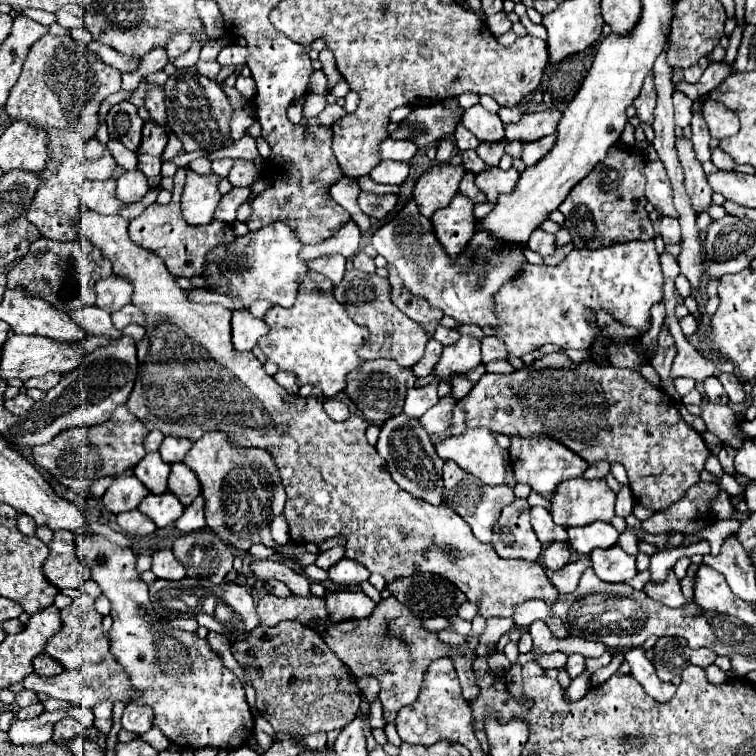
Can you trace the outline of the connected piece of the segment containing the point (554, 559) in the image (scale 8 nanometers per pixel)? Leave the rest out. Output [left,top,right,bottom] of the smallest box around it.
[544,542,572,570]

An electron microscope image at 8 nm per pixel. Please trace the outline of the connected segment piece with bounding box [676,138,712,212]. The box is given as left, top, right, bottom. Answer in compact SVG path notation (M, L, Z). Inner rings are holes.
M676 138L676 150L678 150L680 164L684 168L684 184L686 184L688 196L694 204L694 210L696 212L708 210L708 206L712 202L712 188L708 188L708 180L702 170L702 164L696 160L692 140Z

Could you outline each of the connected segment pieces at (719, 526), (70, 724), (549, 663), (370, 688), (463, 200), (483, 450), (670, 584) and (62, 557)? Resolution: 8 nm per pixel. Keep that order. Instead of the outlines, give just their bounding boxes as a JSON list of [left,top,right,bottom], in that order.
[[681,520,741,556],[52,718,84,742],[538,654,568,670],[358,676,378,702],[432,192,476,258],[436,428,504,486],[642,570,684,608],[42,532,90,590]]

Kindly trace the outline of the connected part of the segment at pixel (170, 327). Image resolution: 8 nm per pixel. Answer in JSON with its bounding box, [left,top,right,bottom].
[78,208,558,618]

